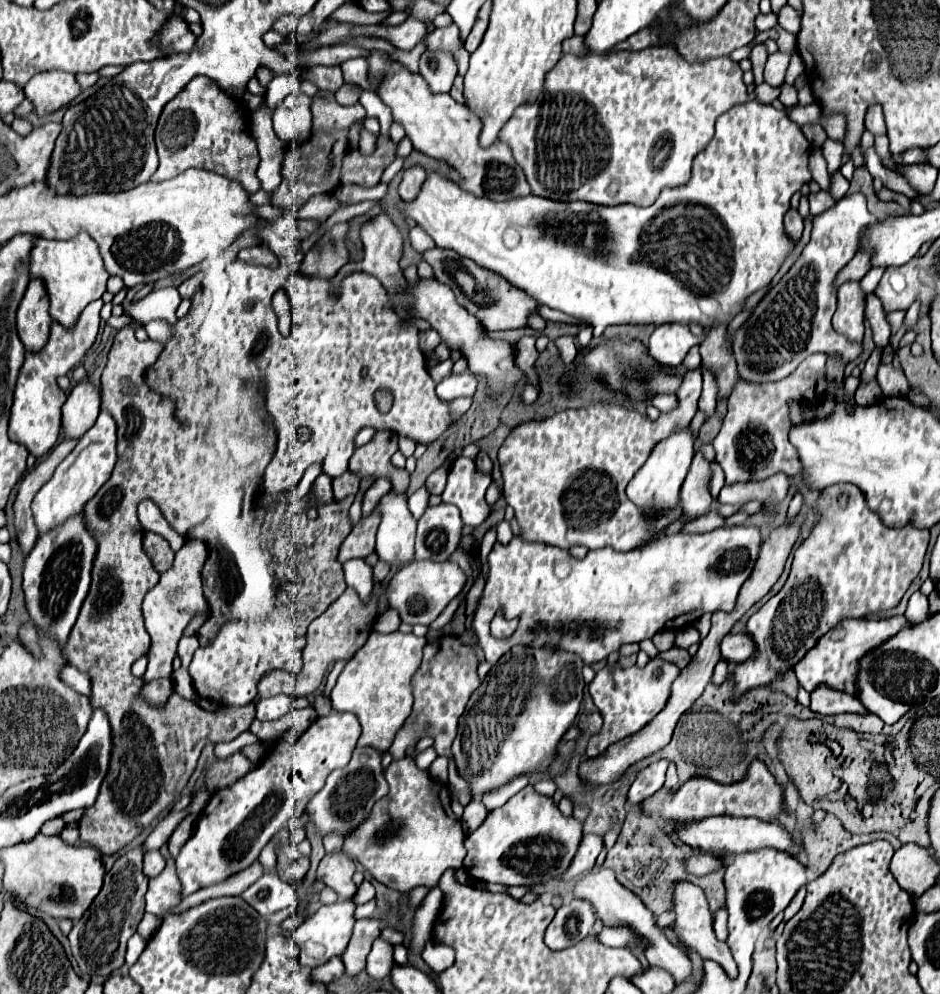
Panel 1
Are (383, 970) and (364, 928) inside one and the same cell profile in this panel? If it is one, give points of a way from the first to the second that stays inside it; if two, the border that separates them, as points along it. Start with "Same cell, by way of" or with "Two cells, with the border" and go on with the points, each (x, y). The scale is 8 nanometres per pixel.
Two cells, with the border (366, 972), (367, 955), (369, 955), (369, 953), (371, 952), (375, 939), (378, 939), (380, 937)

